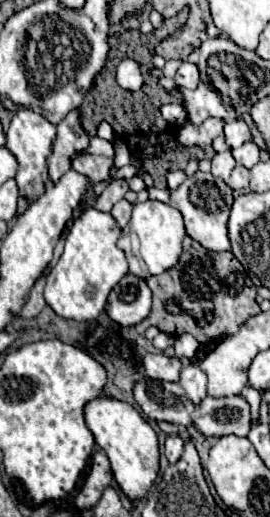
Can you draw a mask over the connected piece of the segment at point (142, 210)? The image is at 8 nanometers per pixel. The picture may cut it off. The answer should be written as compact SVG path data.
M147 200L147 202L137 202L133 206L131 220L121 230L121 238L117 246L125 252L125 258L129 262L129 272L139 278L149 278L153 274L163 274L165 270L177 264L181 256L183 236L185 236L185 226L181 212L169 204Z

